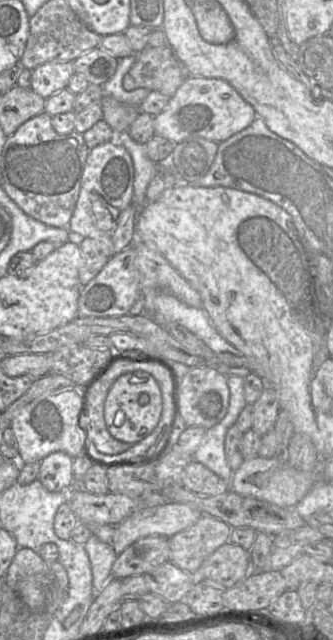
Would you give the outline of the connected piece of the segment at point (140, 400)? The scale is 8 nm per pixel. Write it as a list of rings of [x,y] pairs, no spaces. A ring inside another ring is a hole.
[[[144,371],[125,373],[111,386],[104,402],[104,420],[107,430],[115,439],[135,444],[154,430],[160,420],[162,408],[161,390],[152,375]],[[118,410],[125,414],[125,422],[121,426],[113,424]]]

